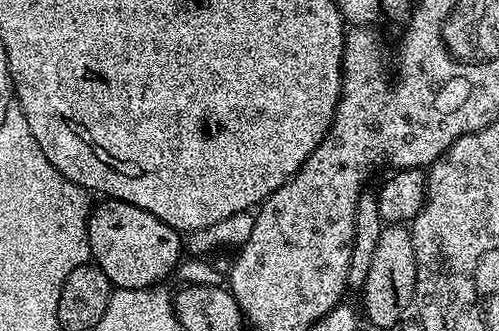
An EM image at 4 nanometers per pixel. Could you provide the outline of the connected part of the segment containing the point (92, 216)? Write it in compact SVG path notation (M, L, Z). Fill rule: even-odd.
M117 198L101 201L101 206L93 205L88 215L88 243L92 253L91 261L111 280L117 290L147 290L161 285L168 273L175 271L182 261L180 255L181 231L168 226L158 216L150 216L142 208L129 202L120 202Z

